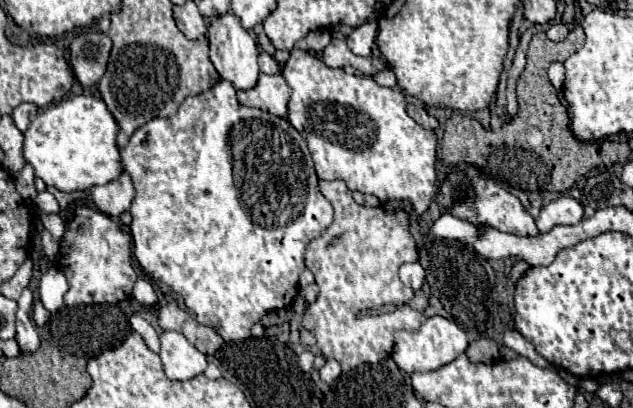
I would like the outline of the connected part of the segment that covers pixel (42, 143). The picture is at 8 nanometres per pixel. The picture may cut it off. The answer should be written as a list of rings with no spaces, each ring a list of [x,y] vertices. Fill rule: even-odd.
[[[74,96],[58,104],[50,104],[30,122],[28,130],[24,132],[22,154],[24,154],[26,164],[34,168],[34,176],[42,178],[46,186],[54,186],[60,192],[88,190],[92,186],[108,184],[110,180],[118,178],[118,174],[122,172],[120,150],[116,146],[116,134],[118,134],[118,126],[102,100],[96,100],[94,96]]]

